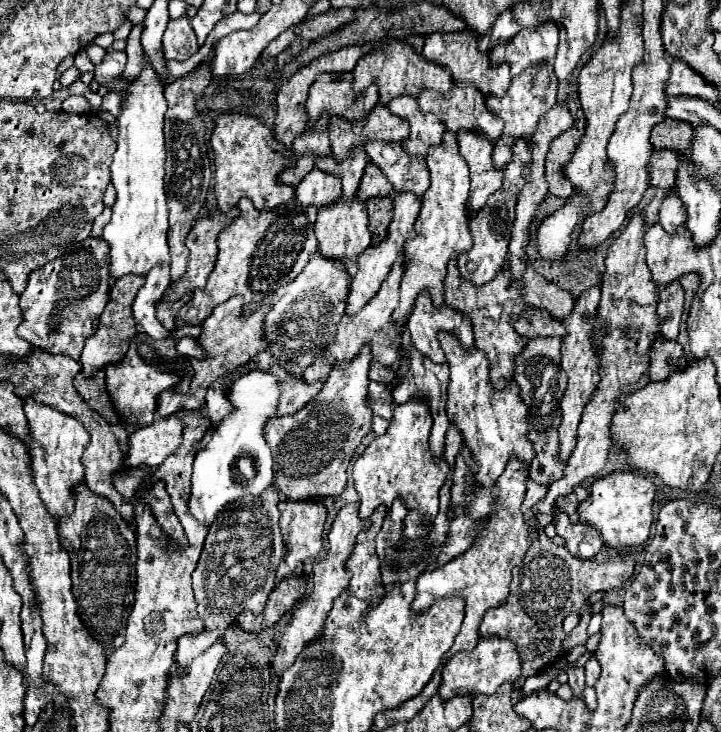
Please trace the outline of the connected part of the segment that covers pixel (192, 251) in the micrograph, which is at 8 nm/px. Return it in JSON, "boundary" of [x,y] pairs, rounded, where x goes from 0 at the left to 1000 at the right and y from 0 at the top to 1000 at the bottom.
{"boundary":[[[295,290],[290,295],[282,295],[270,303],[259,322],[259,339],[262,339],[262,361],[259,361],[259,377],[248,383],[248,388],[237,391],[226,410],[232,407],[251,407],[259,399],[268,399],[273,393],[282,393],[290,374],[298,366],[301,358],[301,322],[315,309],[320,292]]]}

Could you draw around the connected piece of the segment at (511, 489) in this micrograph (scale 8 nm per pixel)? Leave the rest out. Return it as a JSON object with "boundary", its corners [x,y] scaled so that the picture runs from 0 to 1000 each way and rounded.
{"boundary":[[[706,628],[703,639],[687,658],[687,667],[692,669],[689,672],[692,678],[687,678],[687,686],[684,686],[687,697],[681,699],[675,716],[662,724],[656,743],[642,757],[623,765],[620,770],[606,770],[601,779],[587,781],[587,787],[581,787],[576,795],[576,801],[578,801],[578,811],[573,817],[576,836],[587,836],[587,833],[598,831],[598,825],[609,817],[628,817],[634,811],[645,817],[642,855],[639,855],[639,863],[631,869],[628,883],[617,893],[617,902],[634,891],[653,891],[662,883],[664,852],[667,852],[670,842],[678,833],[692,831],[703,820],[709,781],[714,773],[723,770],[731,749],[736,746],[739,735],[745,732],[745,727],[728,716],[725,702],[720,697],[725,678],[728,678],[731,650],[734,650],[734,642],[725,639],[725,634],[720,634],[720,628]]]}

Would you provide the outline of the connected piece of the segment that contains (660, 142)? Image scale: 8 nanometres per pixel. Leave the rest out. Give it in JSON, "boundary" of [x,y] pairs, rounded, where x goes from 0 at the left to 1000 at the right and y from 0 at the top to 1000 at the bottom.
{"boundary":[[[925,161],[903,180],[903,197],[908,205],[939,205],[939,208],[956,208],[961,197],[961,175],[958,169],[947,164]]]}

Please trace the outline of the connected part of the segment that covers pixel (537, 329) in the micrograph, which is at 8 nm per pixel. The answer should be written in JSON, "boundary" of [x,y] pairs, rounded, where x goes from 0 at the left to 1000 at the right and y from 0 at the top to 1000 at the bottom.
{"boundary":[[[734,421],[728,423],[723,432],[714,432],[712,434],[712,445],[714,451],[723,456],[723,459],[731,459],[731,462],[742,462],[742,459],[784,459],[778,443],[773,437],[767,437],[764,432],[759,432],[756,423],[748,423],[748,421]]]}

